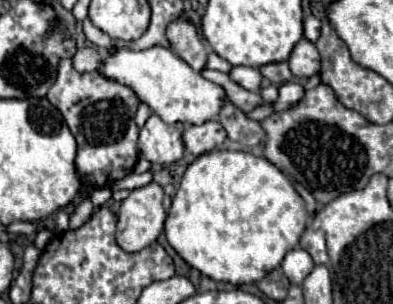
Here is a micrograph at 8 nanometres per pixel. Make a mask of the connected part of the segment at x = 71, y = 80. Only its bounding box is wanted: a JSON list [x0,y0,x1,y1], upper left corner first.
[46,59,140,187]

